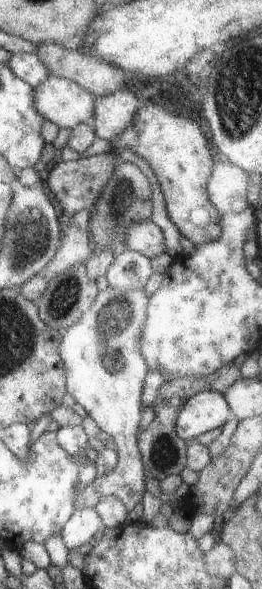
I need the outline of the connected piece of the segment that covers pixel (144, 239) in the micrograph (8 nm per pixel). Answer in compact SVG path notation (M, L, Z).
M150 220L128 225L124 232L124 241L127 249L141 253L149 260L166 252L161 229Z

